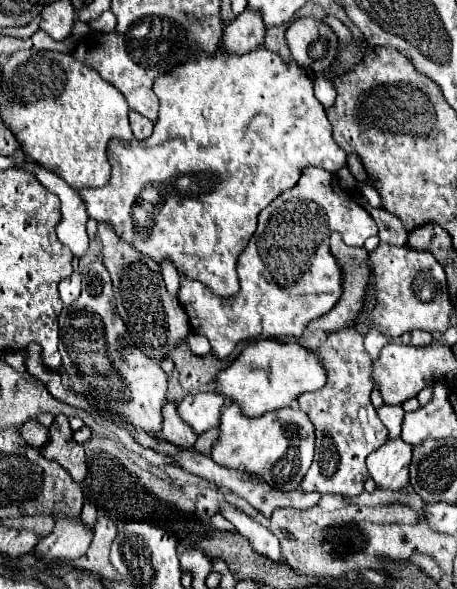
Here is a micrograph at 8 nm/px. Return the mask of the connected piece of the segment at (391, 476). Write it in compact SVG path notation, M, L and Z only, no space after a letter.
M402 438L388 440L382 448L378 448L370 458L366 460L370 478L376 482L382 490L400 492L408 486L408 472L410 472L410 460L412 460L412 448L402 442Z

